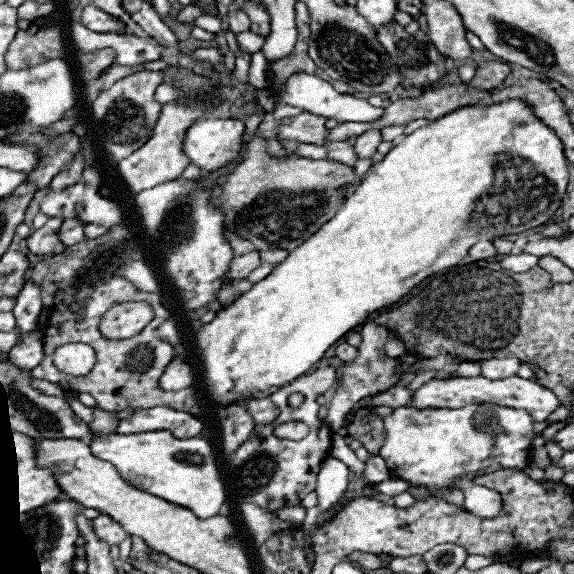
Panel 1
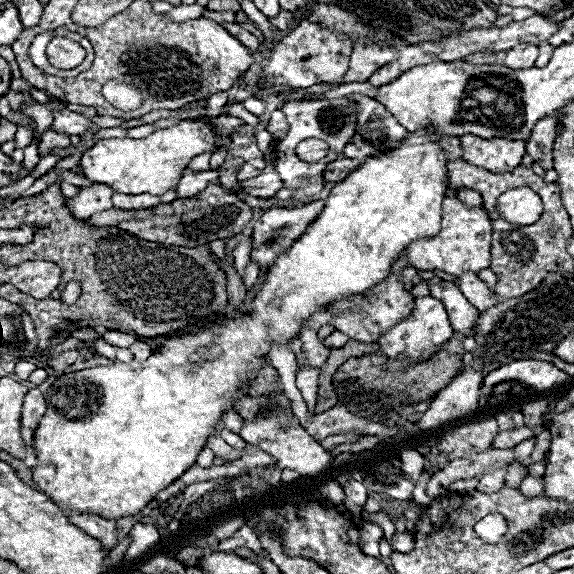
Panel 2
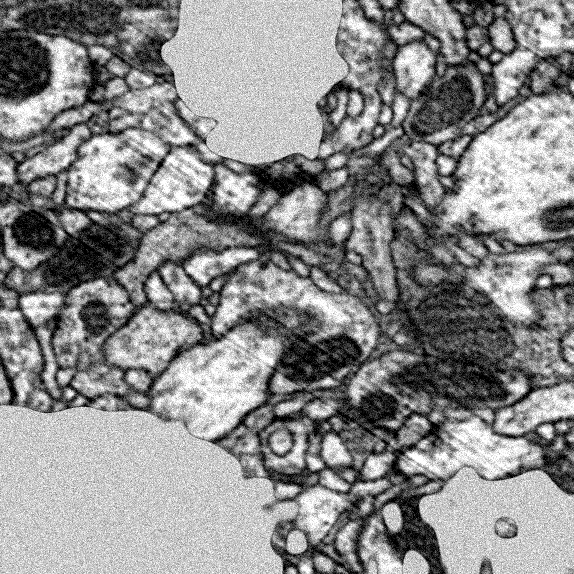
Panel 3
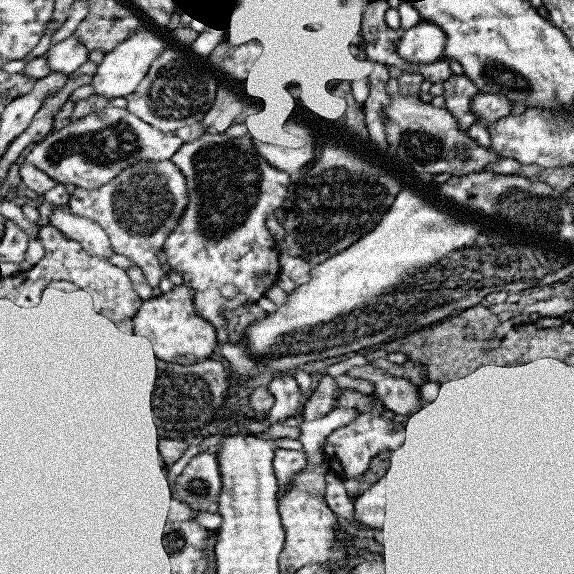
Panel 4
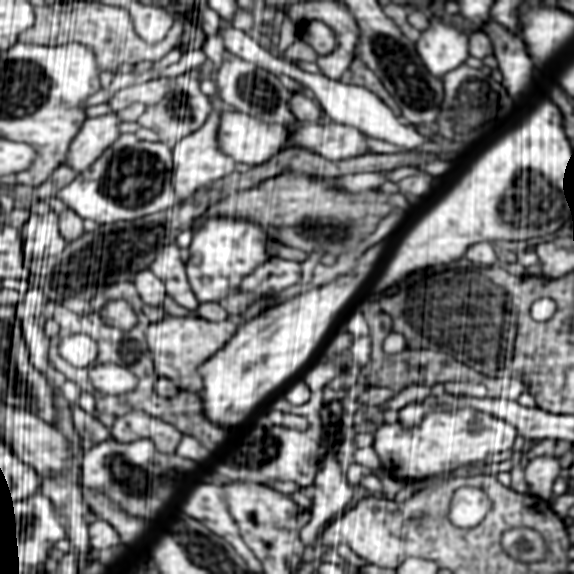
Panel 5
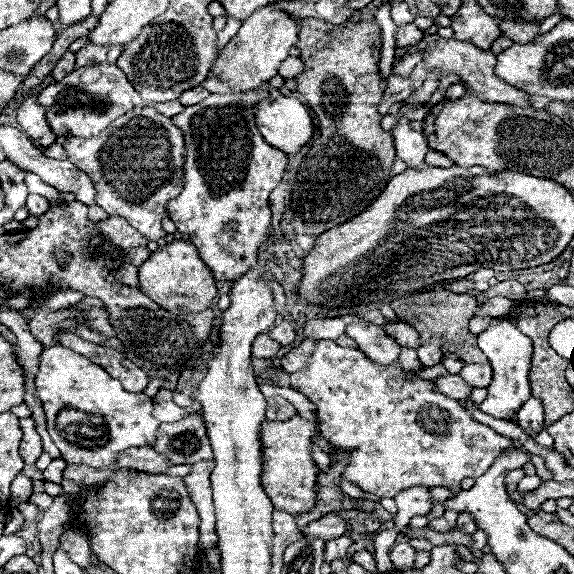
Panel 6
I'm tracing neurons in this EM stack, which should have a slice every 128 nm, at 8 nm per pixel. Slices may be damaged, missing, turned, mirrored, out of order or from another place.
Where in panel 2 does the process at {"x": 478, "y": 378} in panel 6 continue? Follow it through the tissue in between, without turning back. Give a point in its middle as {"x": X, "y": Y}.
{"x": 97, "y": 197}

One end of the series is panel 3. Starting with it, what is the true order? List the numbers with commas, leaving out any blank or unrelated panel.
3, 2, 5, 1, 4, 6

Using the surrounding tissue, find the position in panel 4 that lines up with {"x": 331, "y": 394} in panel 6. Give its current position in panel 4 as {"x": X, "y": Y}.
{"x": 337, "y": 434}

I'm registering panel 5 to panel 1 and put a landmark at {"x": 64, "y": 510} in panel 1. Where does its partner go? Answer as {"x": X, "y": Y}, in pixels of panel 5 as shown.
{"x": 51, "y": 509}

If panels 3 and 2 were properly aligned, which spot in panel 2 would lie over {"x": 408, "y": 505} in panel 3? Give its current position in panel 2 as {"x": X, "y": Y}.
{"x": 184, "y": 96}

